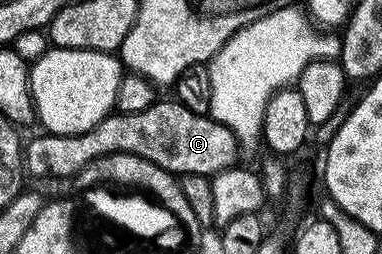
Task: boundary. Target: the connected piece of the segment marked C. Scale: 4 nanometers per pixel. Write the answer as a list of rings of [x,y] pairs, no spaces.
[[[156,101],[142,113],[112,113],[106,115],[93,129],[76,135],[39,133],[36,139],[26,140],[22,148],[23,169],[28,176],[43,175],[48,171],[59,179],[70,180],[89,161],[113,153],[133,153],[172,171],[176,177],[185,175],[216,175],[236,166],[240,140],[225,125],[211,118],[210,114],[198,115],[185,109],[178,101]]]

